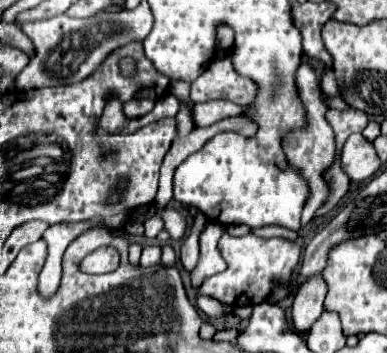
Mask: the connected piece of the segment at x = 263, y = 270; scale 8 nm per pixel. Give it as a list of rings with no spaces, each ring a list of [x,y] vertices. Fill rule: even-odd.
[[[225,232],[219,240],[219,254],[227,262],[227,270],[205,278],[205,282],[201,282],[197,288],[197,296],[211,296],[229,306],[253,306],[265,302],[271,296],[275,282],[281,282],[285,288],[289,286],[293,270],[299,262],[299,242],[287,242],[281,238],[267,240],[255,234],[233,238]]]

